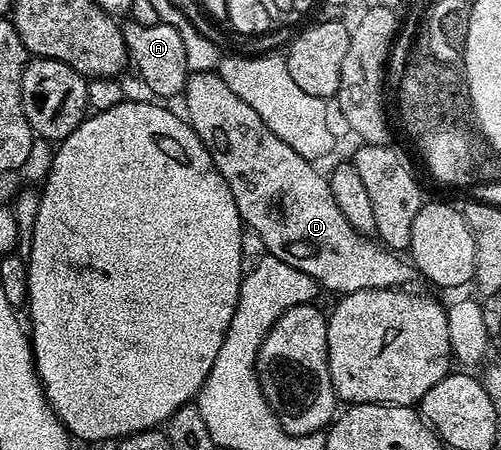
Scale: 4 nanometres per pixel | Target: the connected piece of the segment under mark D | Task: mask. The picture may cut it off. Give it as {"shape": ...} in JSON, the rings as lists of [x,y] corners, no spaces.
{"shape":[[[196,71],[188,74],[181,102],[187,106],[187,122],[207,146],[221,177],[225,177],[233,193],[233,201],[237,201],[239,216],[250,230],[251,227],[255,230],[256,237],[267,246],[266,254],[285,261],[285,265],[293,265],[293,269],[301,269],[301,273],[309,273],[309,277],[313,277],[313,281],[319,284],[324,292],[339,291],[340,296],[361,289],[403,289],[417,279],[414,266],[406,258],[359,234],[349,225],[345,213],[341,213],[341,209],[337,209],[337,201],[333,201],[328,176],[324,172],[322,175],[312,160],[301,157],[285,141],[281,141],[281,138],[265,125],[256,110],[247,105],[241,97],[237,97],[215,71]]]}

